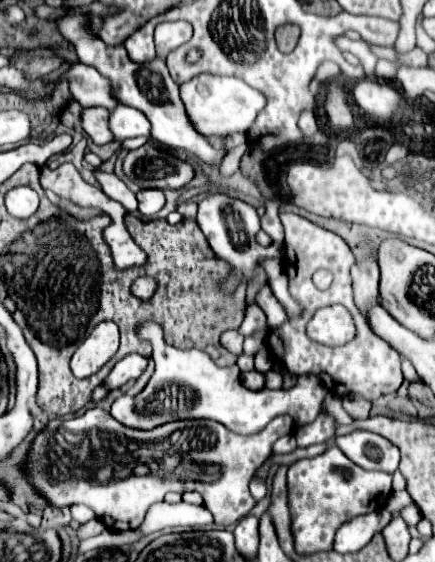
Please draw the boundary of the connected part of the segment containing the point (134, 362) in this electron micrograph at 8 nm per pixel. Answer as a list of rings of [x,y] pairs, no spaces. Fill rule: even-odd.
[[[136,353],[134,355],[126,355],[126,359],[122,359],[120,363],[116,363],[116,367],[112,369],[112,373],[108,375],[108,379],[106,379],[104,385],[108,389],[118,389],[124,383],[128,383],[130,379],[138,379],[144,373],[146,365],[148,365],[146,357],[136,355]]]

